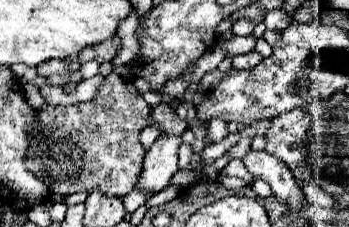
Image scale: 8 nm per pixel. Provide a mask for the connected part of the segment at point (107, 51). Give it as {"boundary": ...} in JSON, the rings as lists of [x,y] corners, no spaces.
{"boundary":[[[114,36],[114,38],[110,38],[110,40],[106,40],[106,42],[98,44],[98,46],[92,46],[90,52],[86,54],[86,60],[94,58],[94,60],[98,60],[100,64],[104,64],[104,62],[112,62],[112,58],[116,56],[118,46],[120,46],[120,40]]]}

